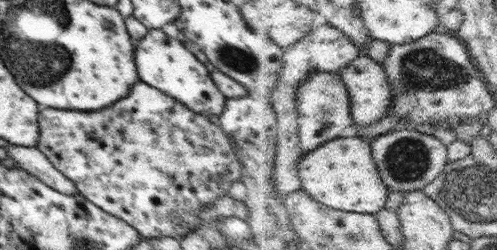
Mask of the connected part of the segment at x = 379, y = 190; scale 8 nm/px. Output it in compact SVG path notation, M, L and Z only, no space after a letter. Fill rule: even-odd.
M347 134L305 154L300 164L303 189L333 209L379 214L389 203L391 190L374 158L373 140Z

